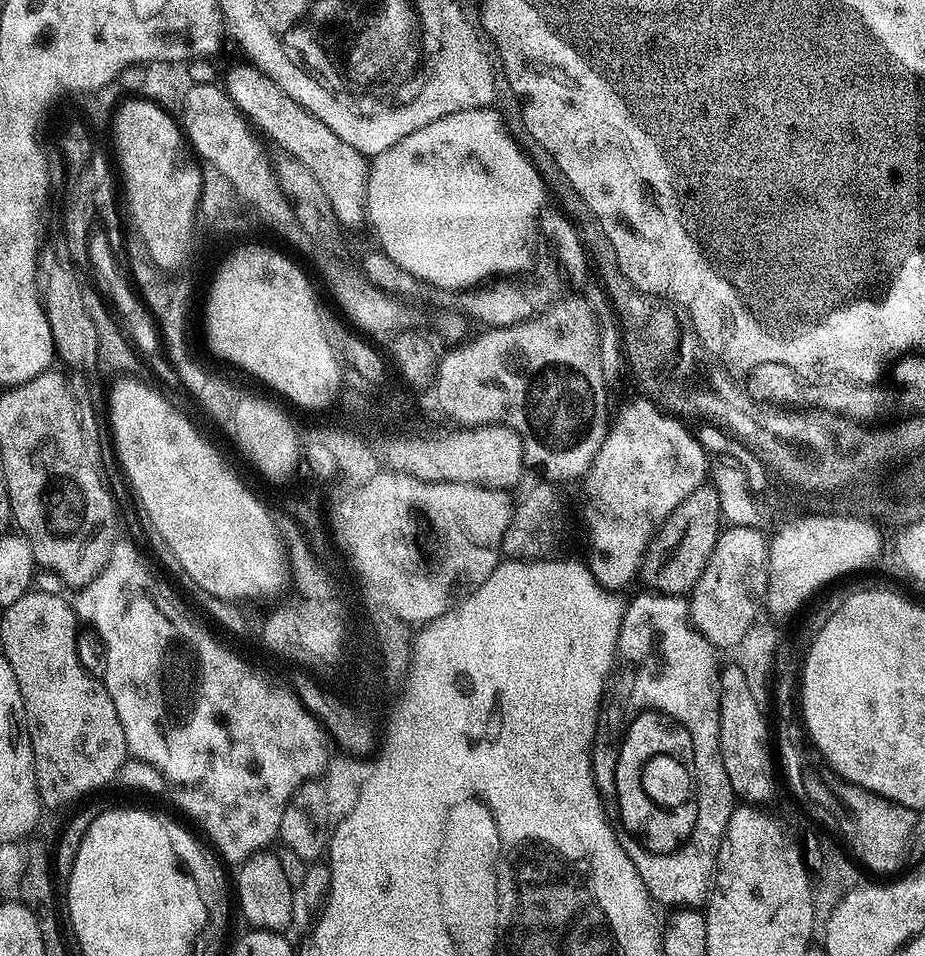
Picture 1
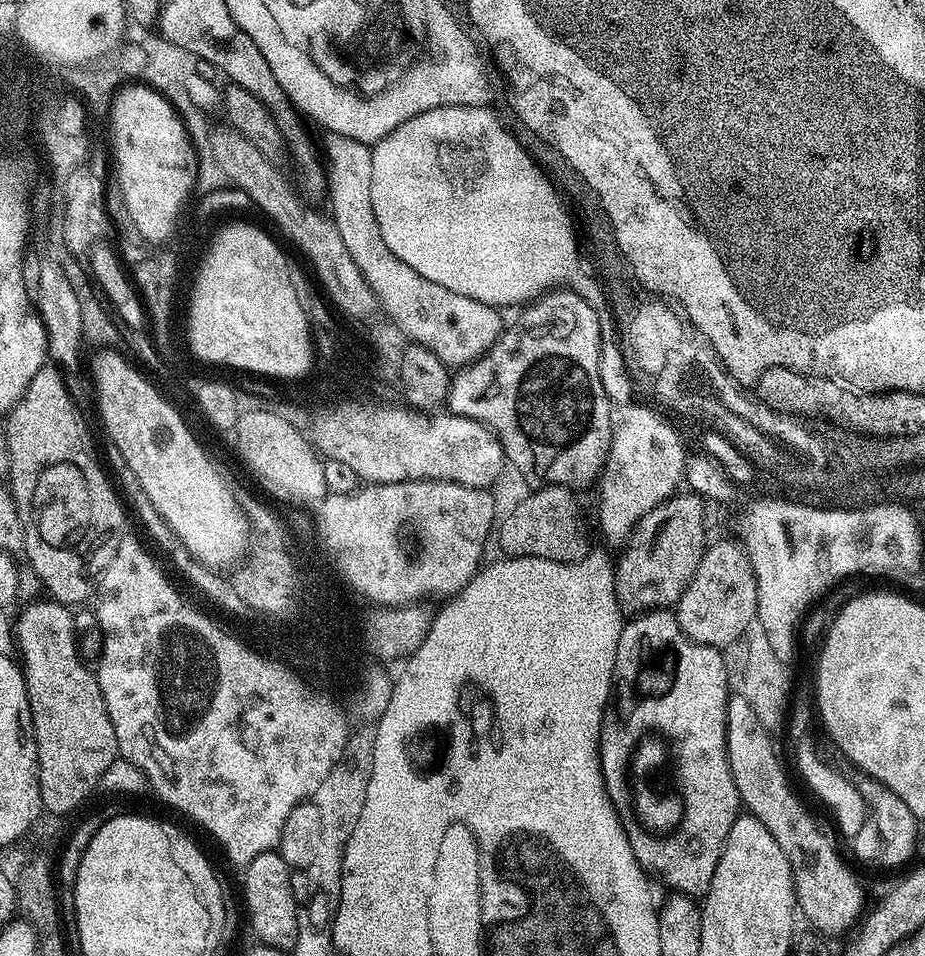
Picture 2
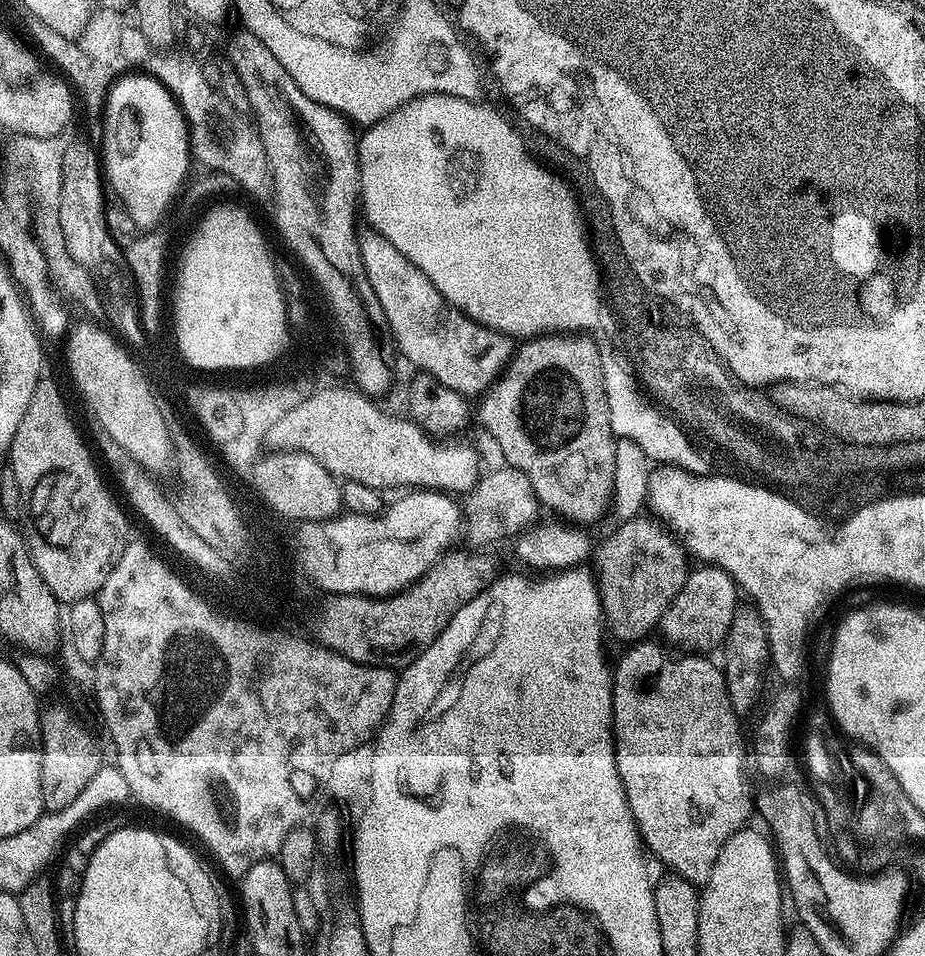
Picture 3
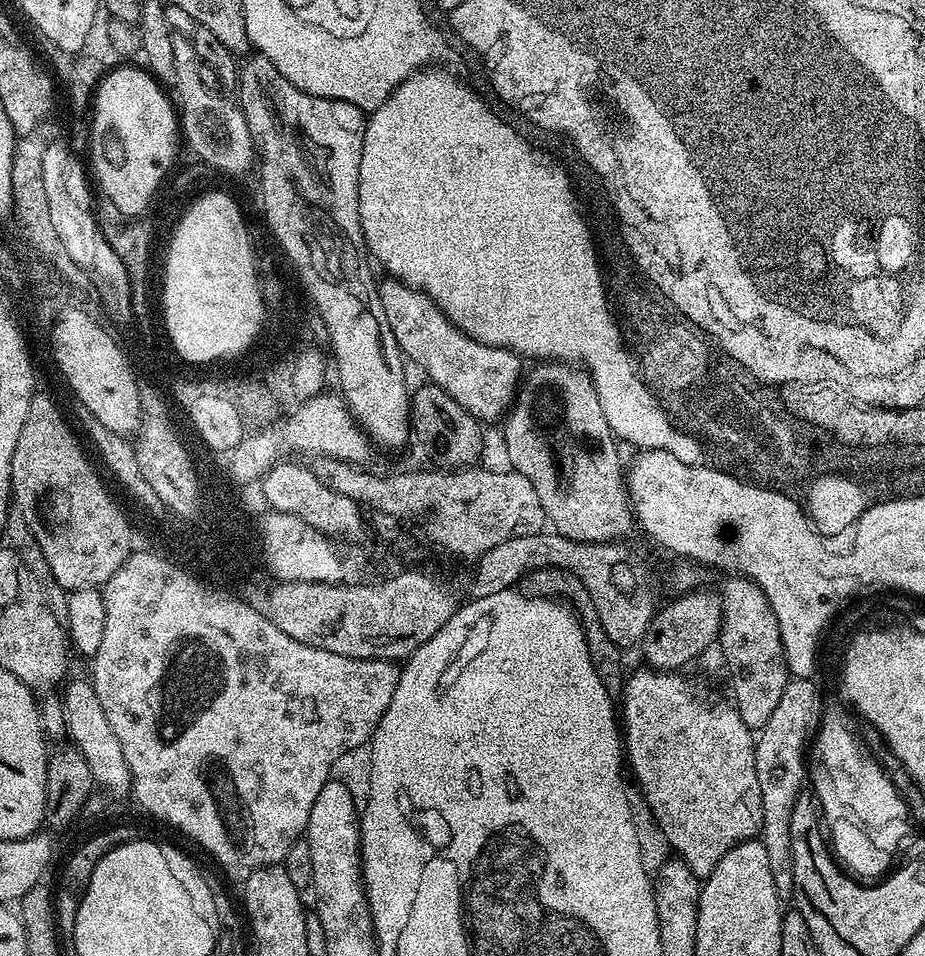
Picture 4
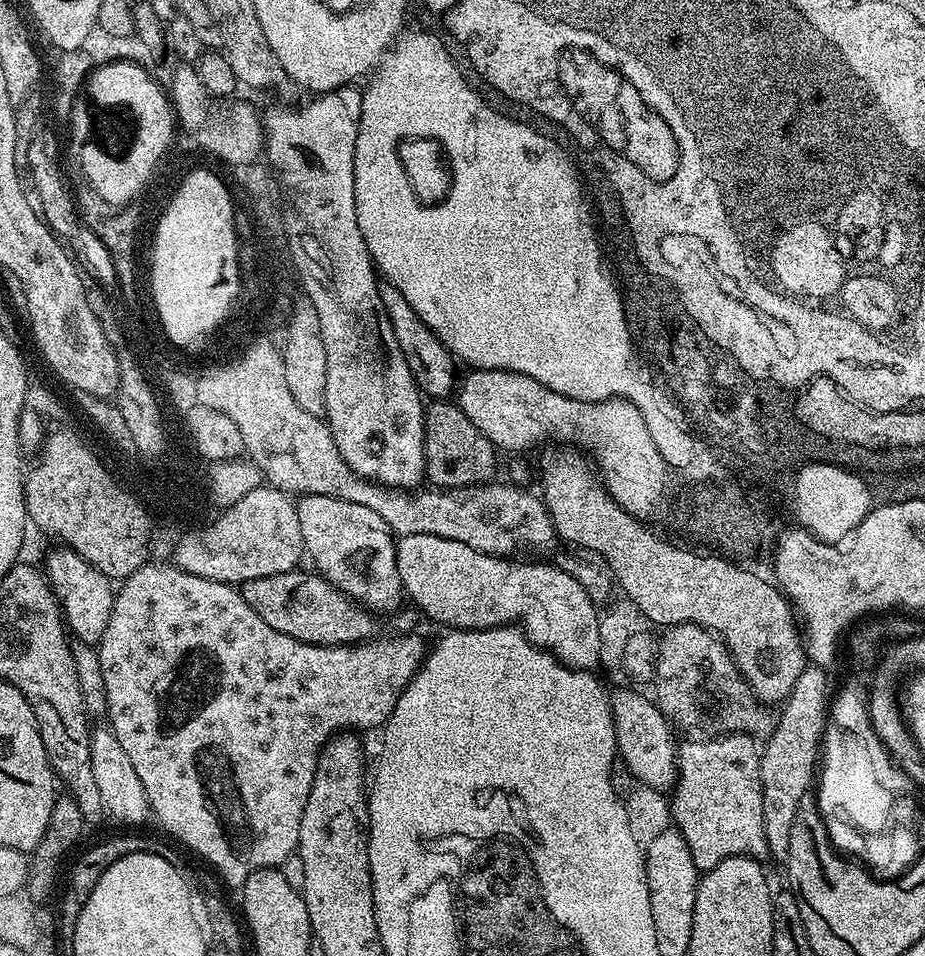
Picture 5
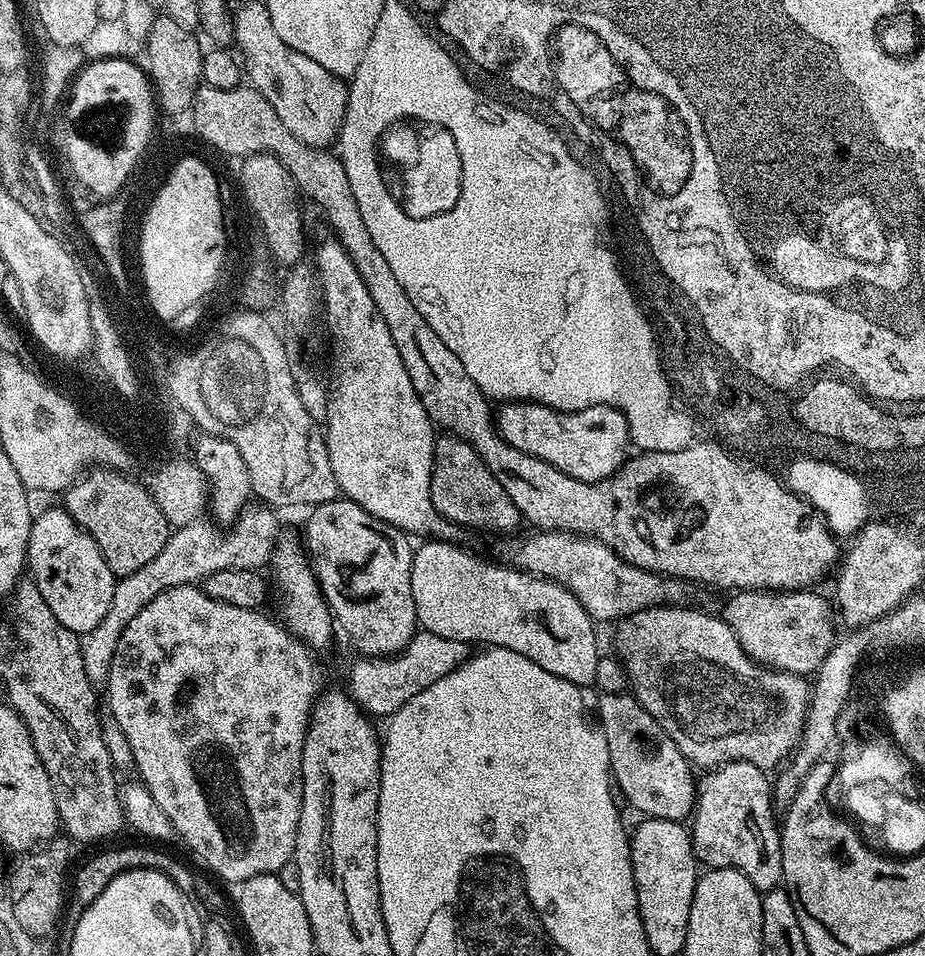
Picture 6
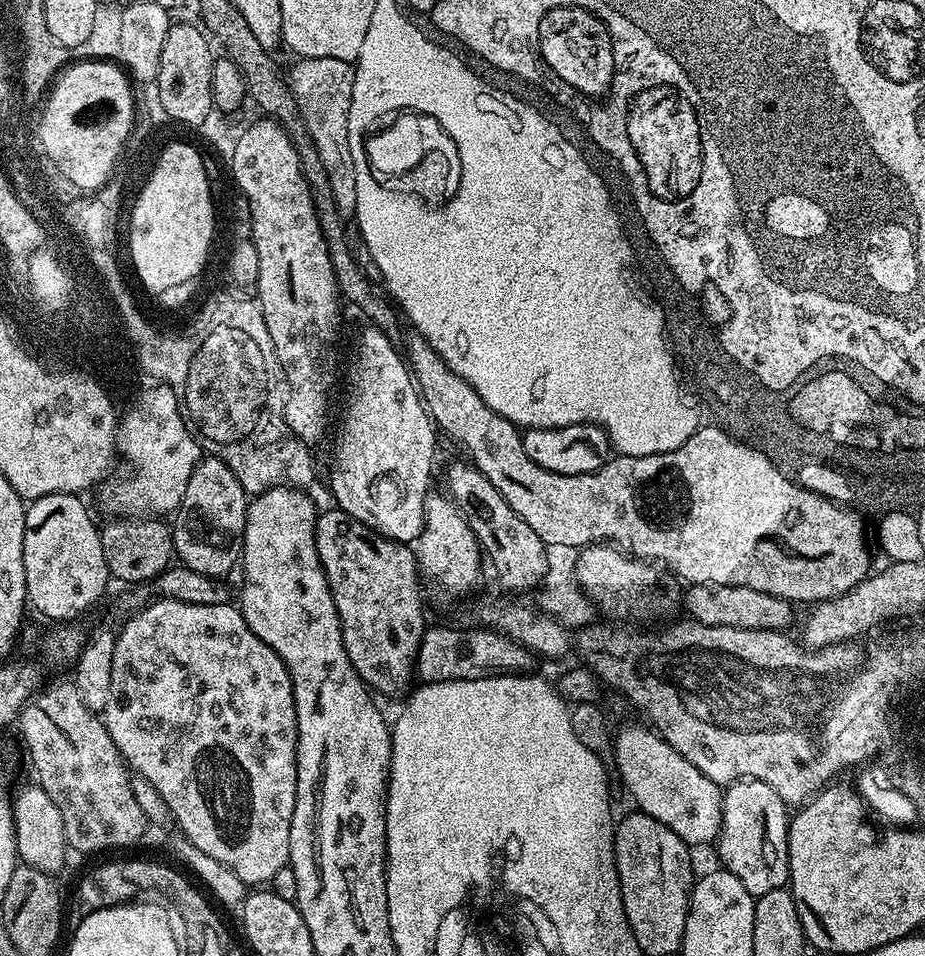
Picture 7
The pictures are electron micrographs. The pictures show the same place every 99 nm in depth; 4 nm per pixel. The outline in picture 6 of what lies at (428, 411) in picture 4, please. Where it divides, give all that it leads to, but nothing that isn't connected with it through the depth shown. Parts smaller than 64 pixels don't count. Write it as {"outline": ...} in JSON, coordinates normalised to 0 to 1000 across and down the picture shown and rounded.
{"outline":[[[488,454],[471,456],[471,470],[467,476],[465,521],[467,528],[481,544],[488,544],[490,549],[502,554],[524,552],[528,556],[554,559],[559,555],[557,552],[564,548],[560,529],[551,525],[551,517],[543,513],[538,500],[530,496],[525,483],[521,483],[512,467]]]}

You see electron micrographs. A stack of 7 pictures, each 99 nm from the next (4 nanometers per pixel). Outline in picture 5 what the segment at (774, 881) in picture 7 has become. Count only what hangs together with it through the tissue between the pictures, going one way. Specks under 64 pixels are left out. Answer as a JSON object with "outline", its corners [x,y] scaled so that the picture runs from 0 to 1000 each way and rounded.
{"outline":[[[804,766],[773,772],[744,772],[733,782],[733,811],[726,832],[730,869],[742,877],[754,913],[766,912],[787,895],[830,895],[828,868],[824,868],[822,788]]]}

